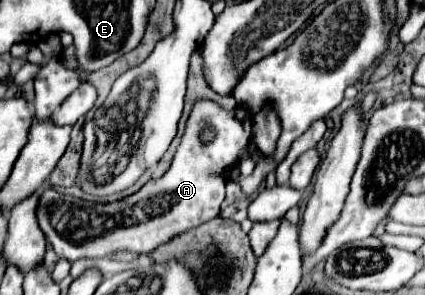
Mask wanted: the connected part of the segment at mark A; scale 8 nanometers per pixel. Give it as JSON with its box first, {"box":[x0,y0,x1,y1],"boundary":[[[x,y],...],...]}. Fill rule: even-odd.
{"box":[36,99,252,261],"boundary":[[[200,99],[194,103],[186,121],[186,129],[176,151],[176,157],[166,175],[150,185],[144,185],[138,193],[116,203],[90,203],[70,195],[62,195],[52,187],[44,187],[36,207],[36,219],[46,235],[46,241],[54,247],[58,257],[68,261],[76,259],[100,259],[108,253],[130,249],[136,253],[148,253],[166,243],[174,235],[198,227],[220,213],[224,201],[226,179],[220,171],[232,169],[240,161],[240,151],[250,143],[252,115],[244,107],[226,111],[214,101]],[[200,123],[210,123],[218,135],[214,143],[202,145],[198,135]]]}

